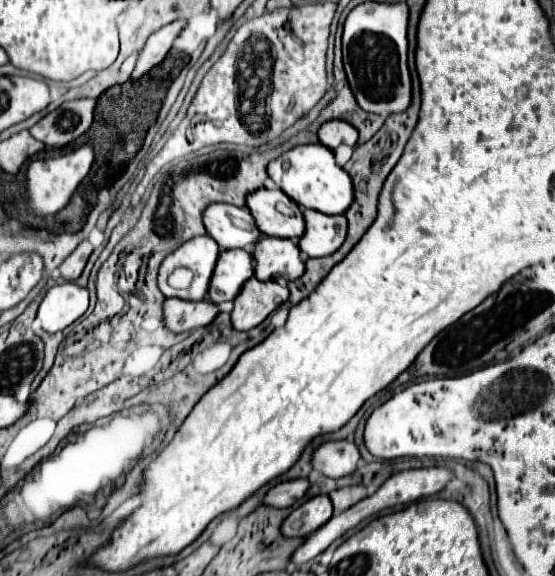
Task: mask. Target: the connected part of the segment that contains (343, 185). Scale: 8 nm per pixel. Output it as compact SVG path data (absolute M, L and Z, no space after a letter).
M320 143L296 145L278 159L272 159L268 163L268 177L300 207L316 209L326 215L344 213L354 199L350 175L346 175L346 171L336 165L332 151Z

